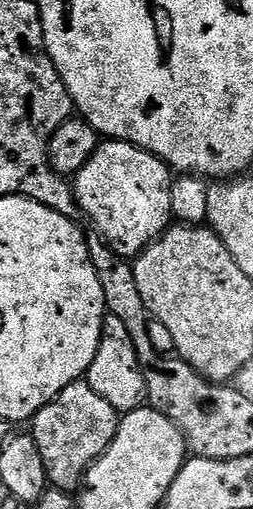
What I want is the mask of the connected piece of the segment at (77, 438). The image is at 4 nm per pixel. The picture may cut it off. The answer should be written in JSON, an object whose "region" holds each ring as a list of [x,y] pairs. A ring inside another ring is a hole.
{"region":[[[88,380],[71,383],[50,405],[44,405],[31,422],[31,435],[43,457],[43,467],[49,476],[49,485],[62,491],[76,490],[82,484],[85,472],[111,444],[117,433],[119,414],[107,399],[95,395]]]}

